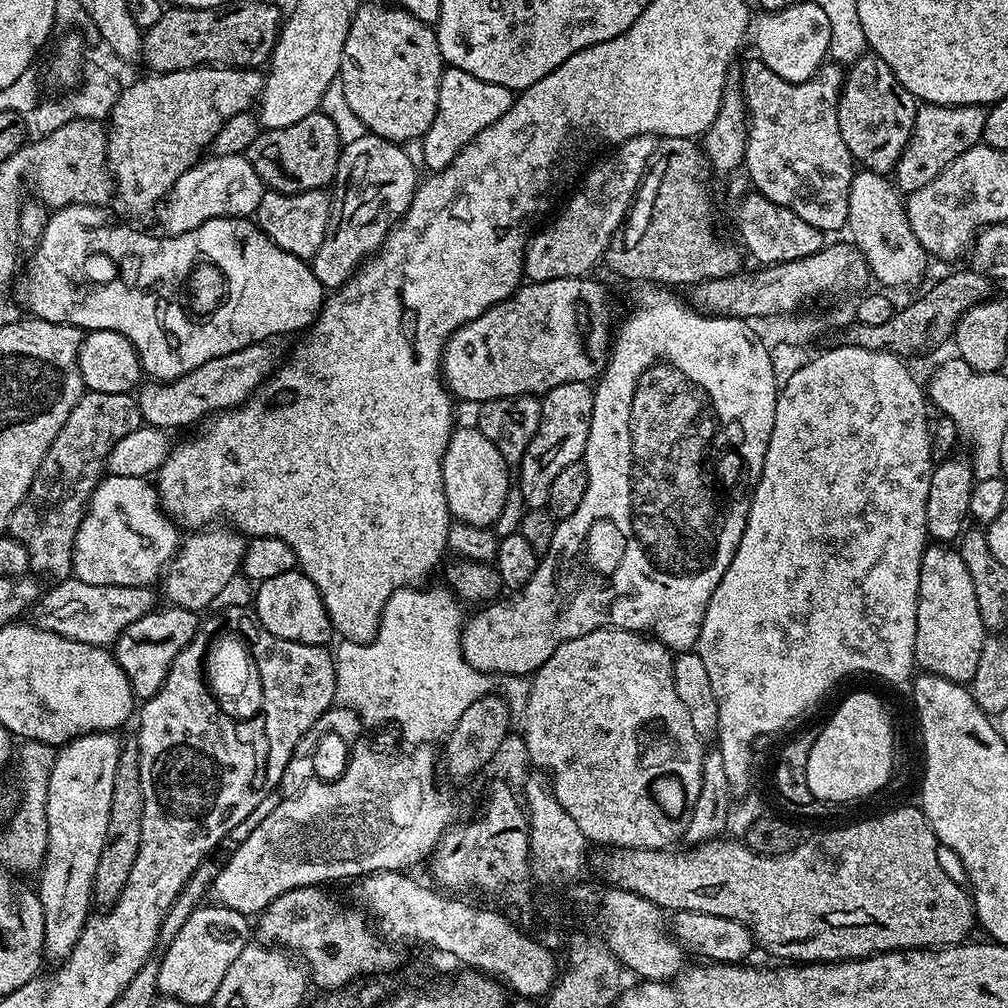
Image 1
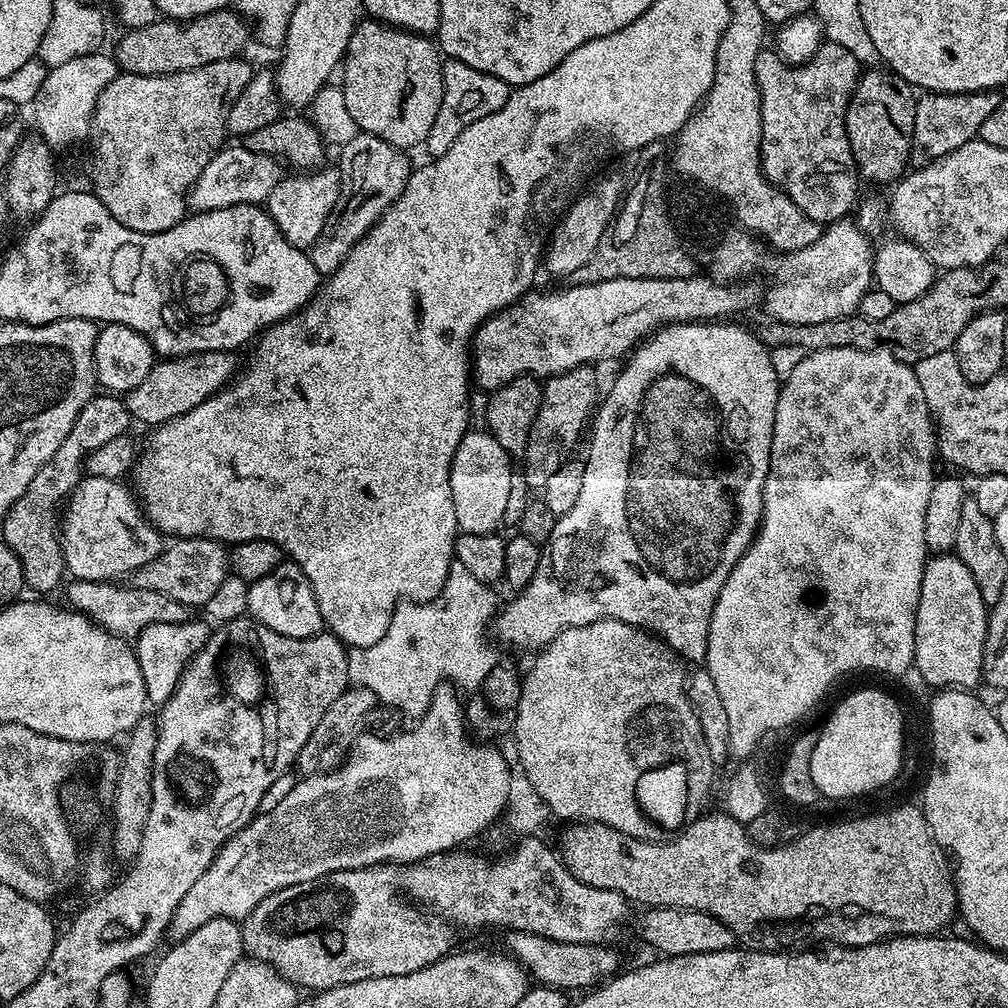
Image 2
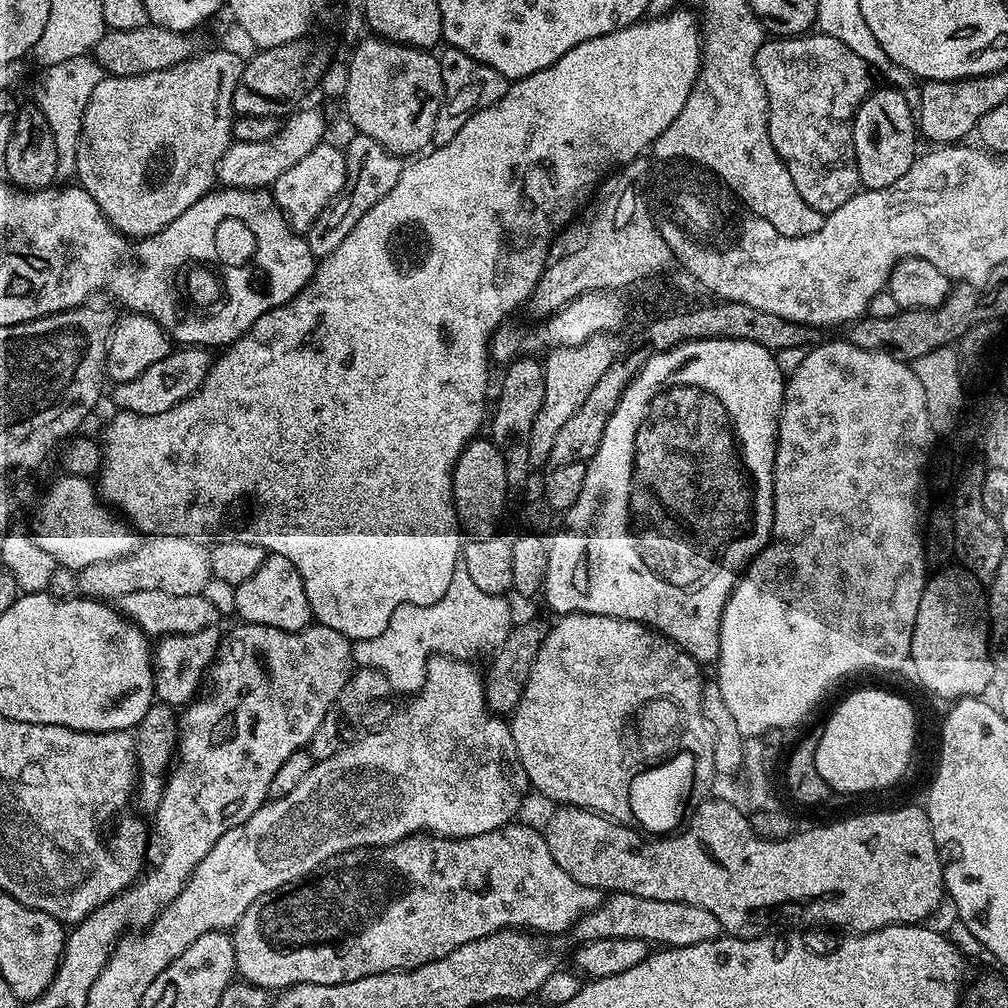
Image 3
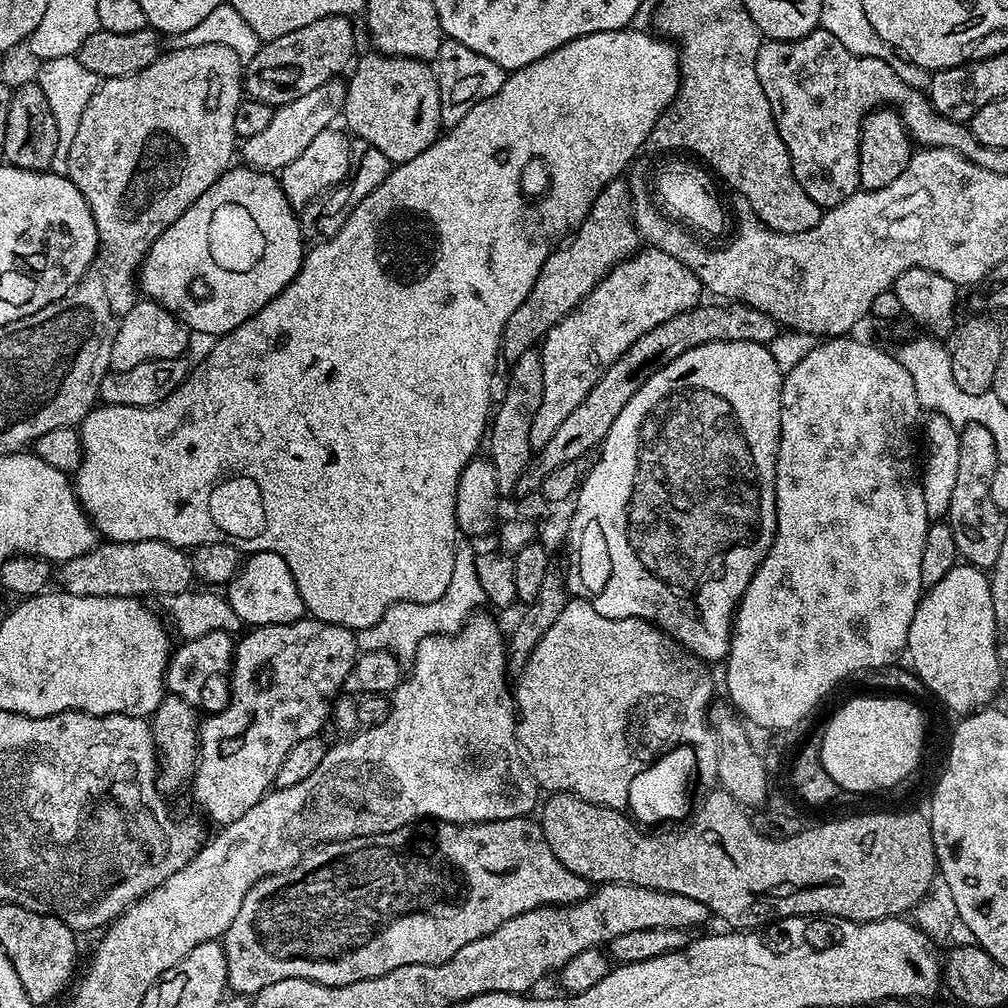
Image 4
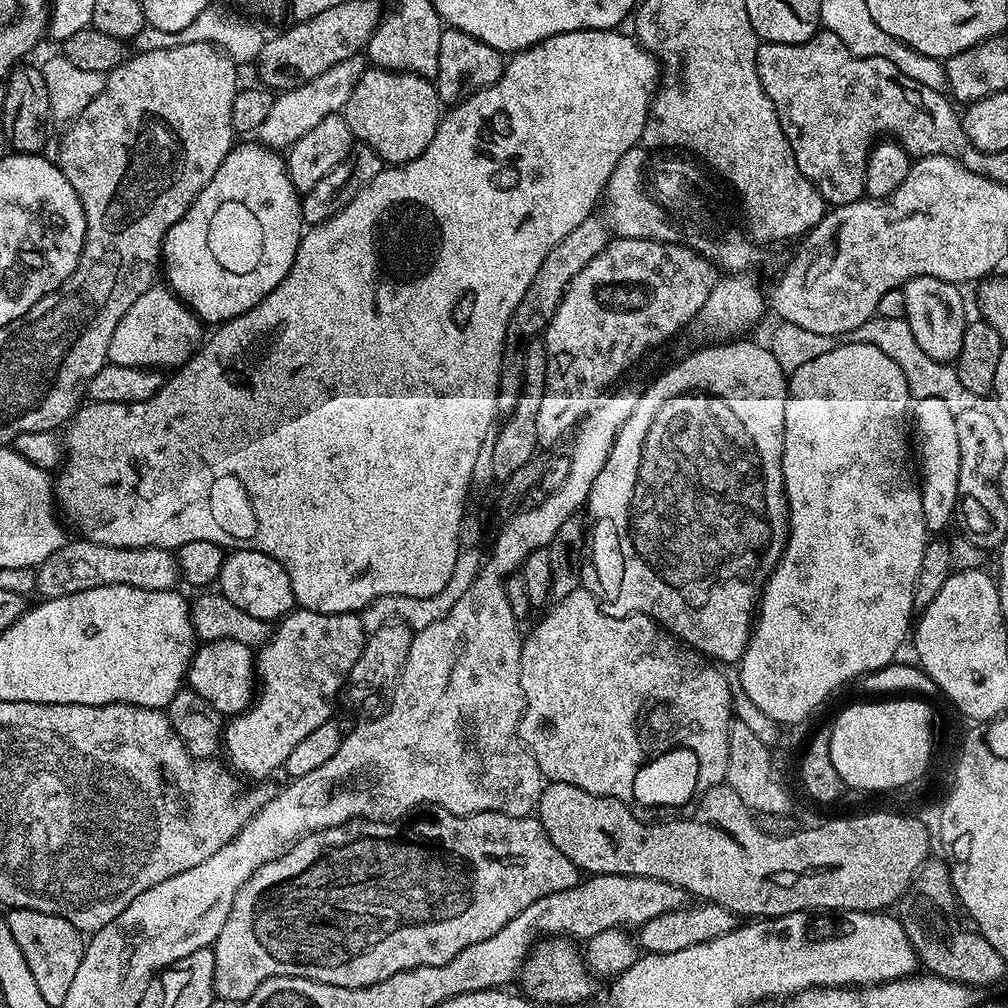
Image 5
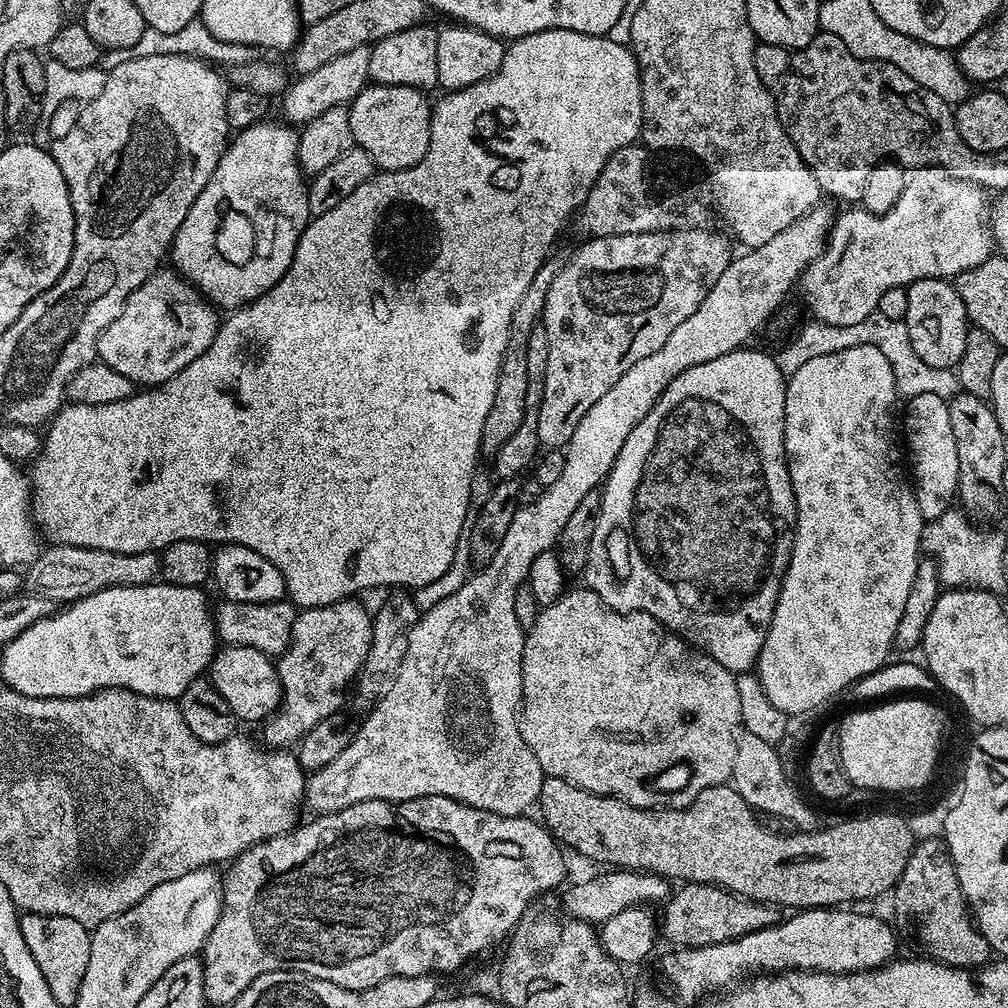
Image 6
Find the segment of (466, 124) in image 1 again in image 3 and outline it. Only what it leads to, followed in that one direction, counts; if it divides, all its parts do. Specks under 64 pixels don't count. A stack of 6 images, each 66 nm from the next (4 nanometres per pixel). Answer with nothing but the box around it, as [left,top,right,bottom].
[432,46,510,146]

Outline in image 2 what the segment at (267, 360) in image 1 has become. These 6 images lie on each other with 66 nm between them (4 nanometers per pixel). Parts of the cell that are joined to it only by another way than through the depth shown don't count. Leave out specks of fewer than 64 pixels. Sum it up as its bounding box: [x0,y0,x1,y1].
[122,351,237,426]

